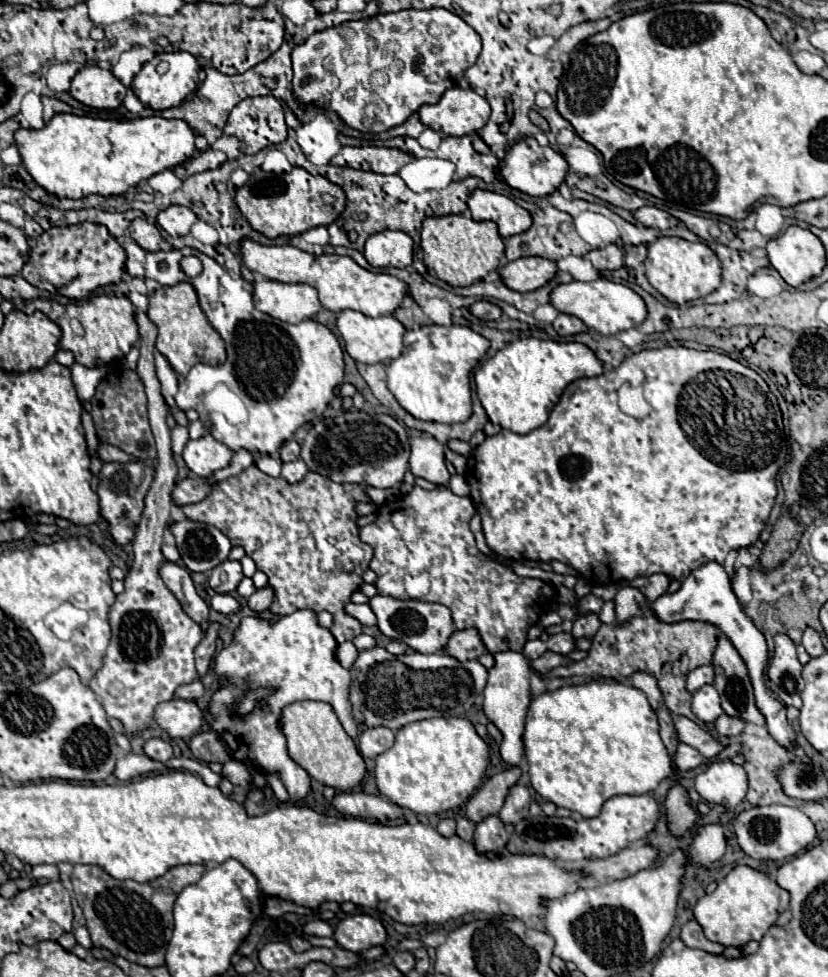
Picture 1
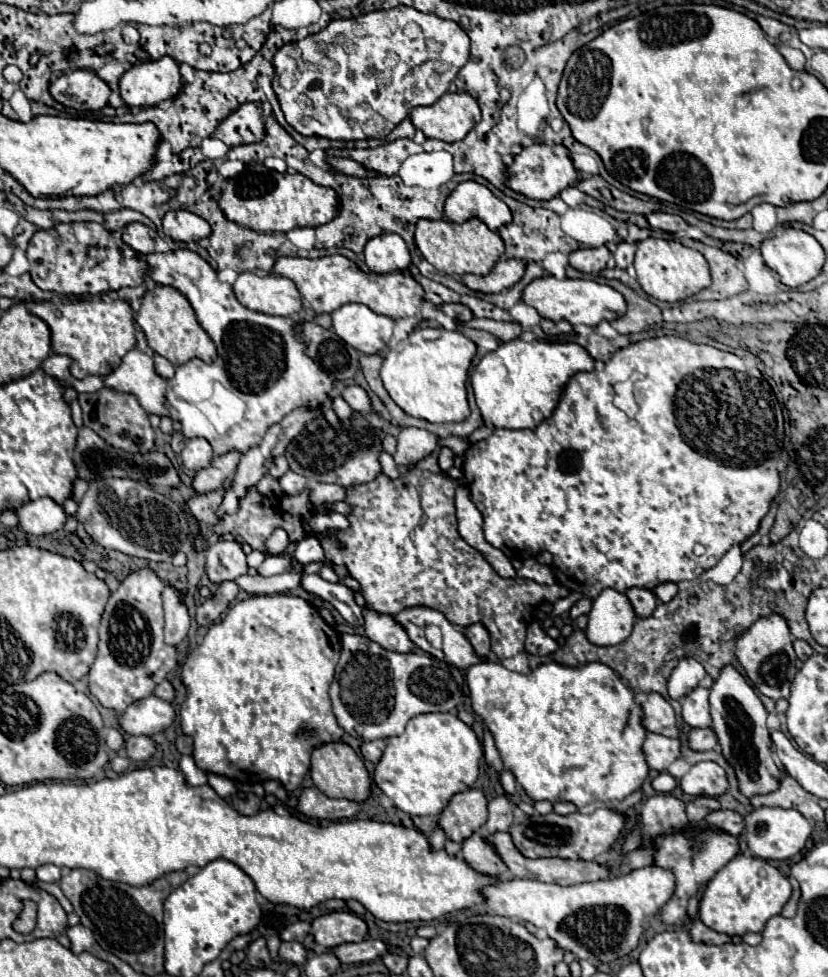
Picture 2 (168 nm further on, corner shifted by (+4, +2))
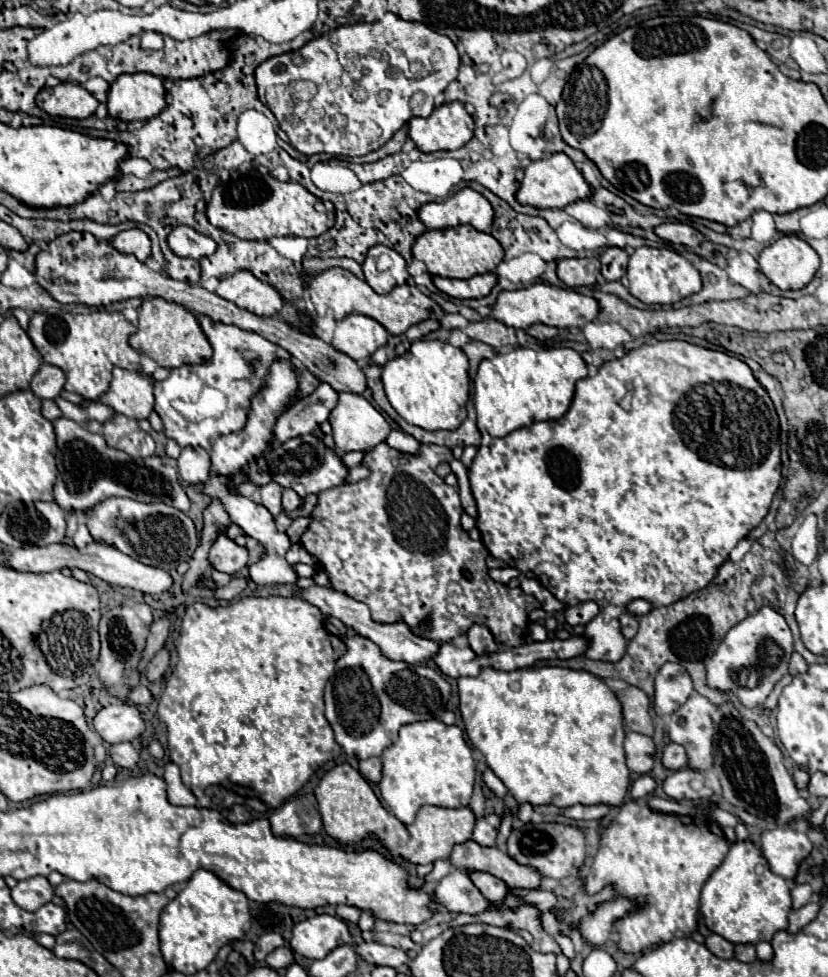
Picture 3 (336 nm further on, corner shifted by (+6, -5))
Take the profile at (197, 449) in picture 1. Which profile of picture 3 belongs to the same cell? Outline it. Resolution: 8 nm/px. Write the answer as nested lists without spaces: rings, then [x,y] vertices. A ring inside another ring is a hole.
[[[201,446],[183,448],[177,464],[179,464],[179,476],[189,484],[205,482],[205,478],[209,478],[211,474],[209,452],[203,450]]]

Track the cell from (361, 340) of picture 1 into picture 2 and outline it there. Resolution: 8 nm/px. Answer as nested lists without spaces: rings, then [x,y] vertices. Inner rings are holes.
[[[347,303],[333,311],[335,333],[351,347],[365,355],[379,355],[385,351],[393,335],[395,321],[385,315],[373,313],[365,305]]]

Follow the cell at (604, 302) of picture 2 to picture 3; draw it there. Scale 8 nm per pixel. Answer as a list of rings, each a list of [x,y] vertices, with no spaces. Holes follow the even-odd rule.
[[[537,282],[529,288],[513,290],[513,292],[501,292],[491,306],[491,318],[509,326],[509,328],[521,328],[527,330],[531,324],[547,324],[555,328],[583,328],[587,322],[593,322],[599,314],[597,300],[577,294],[575,290],[565,288],[553,288],[545,282]]]

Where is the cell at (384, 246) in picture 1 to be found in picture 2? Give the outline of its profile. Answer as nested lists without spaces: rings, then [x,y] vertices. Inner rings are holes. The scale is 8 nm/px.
[[[387,233],[367,241],[365,263],[373,273],[393,273],[407,269],[411,263],[411,255],[401,235]]]

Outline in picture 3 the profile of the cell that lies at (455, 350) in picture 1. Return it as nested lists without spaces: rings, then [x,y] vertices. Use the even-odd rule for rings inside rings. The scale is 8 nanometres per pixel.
[[[415,340],[403,356],[393,358],[383,366],[383,386],[391,406],[409,424],[419,426],[423,430],[457,430],[467,416],[465,412],[465,404],[469,398],[467,370],[469,370],[469,362],[461,348],[455,348],[449,342],[441,342],[441,340]]]

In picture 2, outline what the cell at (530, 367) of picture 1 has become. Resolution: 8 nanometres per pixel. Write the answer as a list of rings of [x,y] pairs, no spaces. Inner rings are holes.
[[[513,339],[513,341],[501,343],[495,351],[487,353],[479,361],[479,365],[471,373],[471,385],[477,399],[477,407],[481,409],[481,415],[485,421],[505,429],[533,429],[553,413],[569,377],[573,377],[579,371],[591,371],[593,365],[595,365],[593,357],[577,343],[549,343],[549,341],[527,343],[521,339]]]

